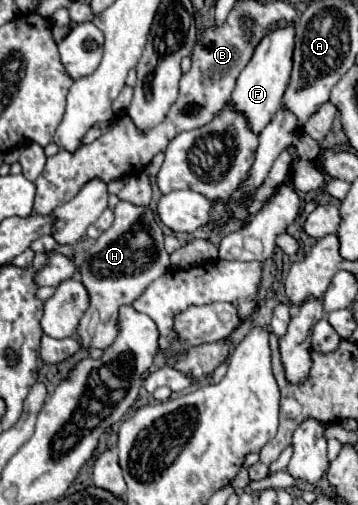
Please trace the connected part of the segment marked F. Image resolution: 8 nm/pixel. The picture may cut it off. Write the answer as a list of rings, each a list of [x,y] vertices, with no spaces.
[[[294,22],[270,30],[254,50],[252,60],[242,70],[236,88],[232,92],[232,104],[236,110],[244,112],[248,124],[254,132],[260,132],[282,106],[284,88],[288,88],[288,76],[292,72],[292,48],[294,48]]]

